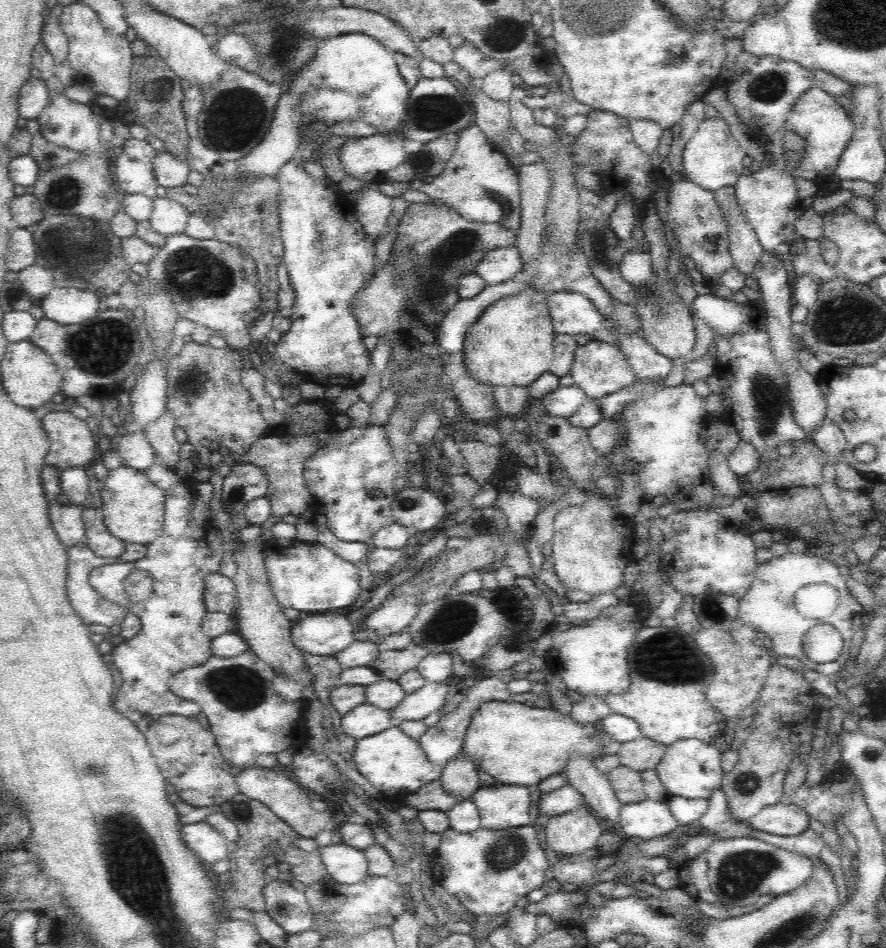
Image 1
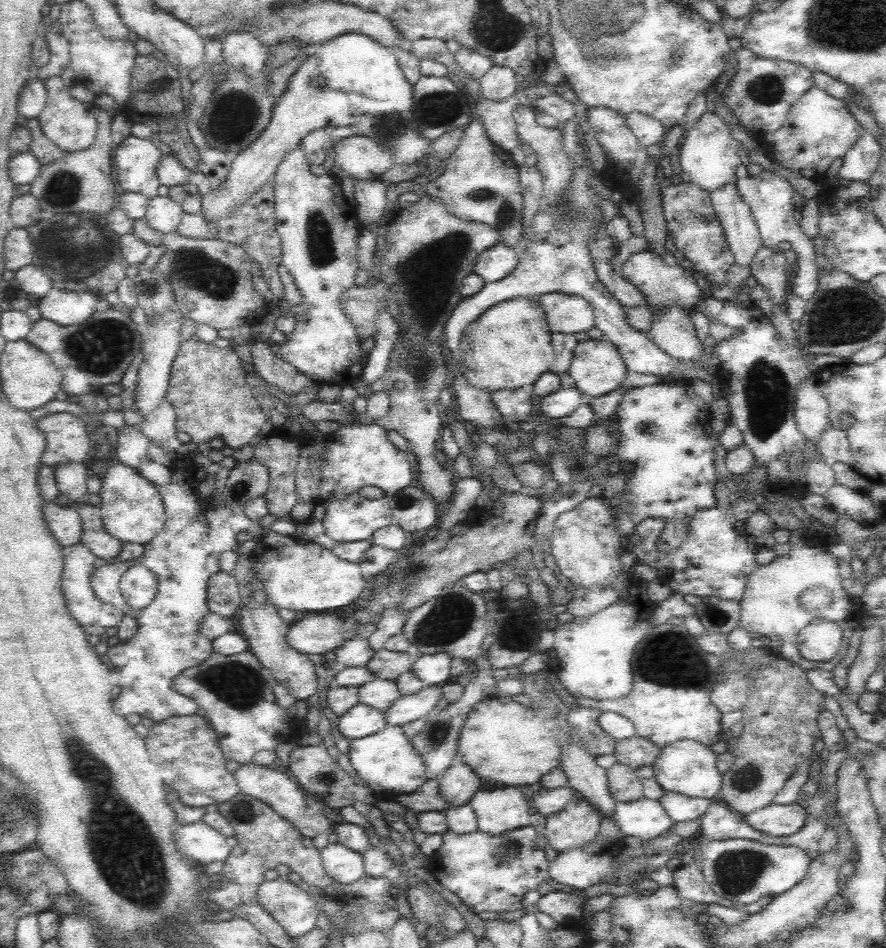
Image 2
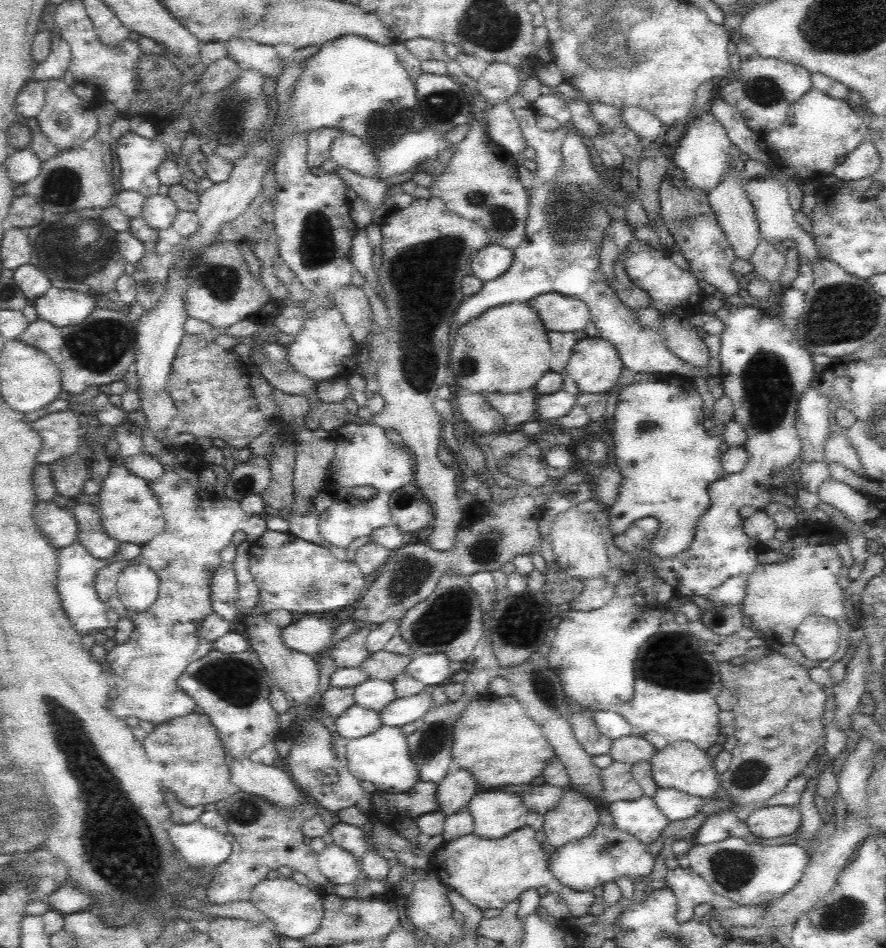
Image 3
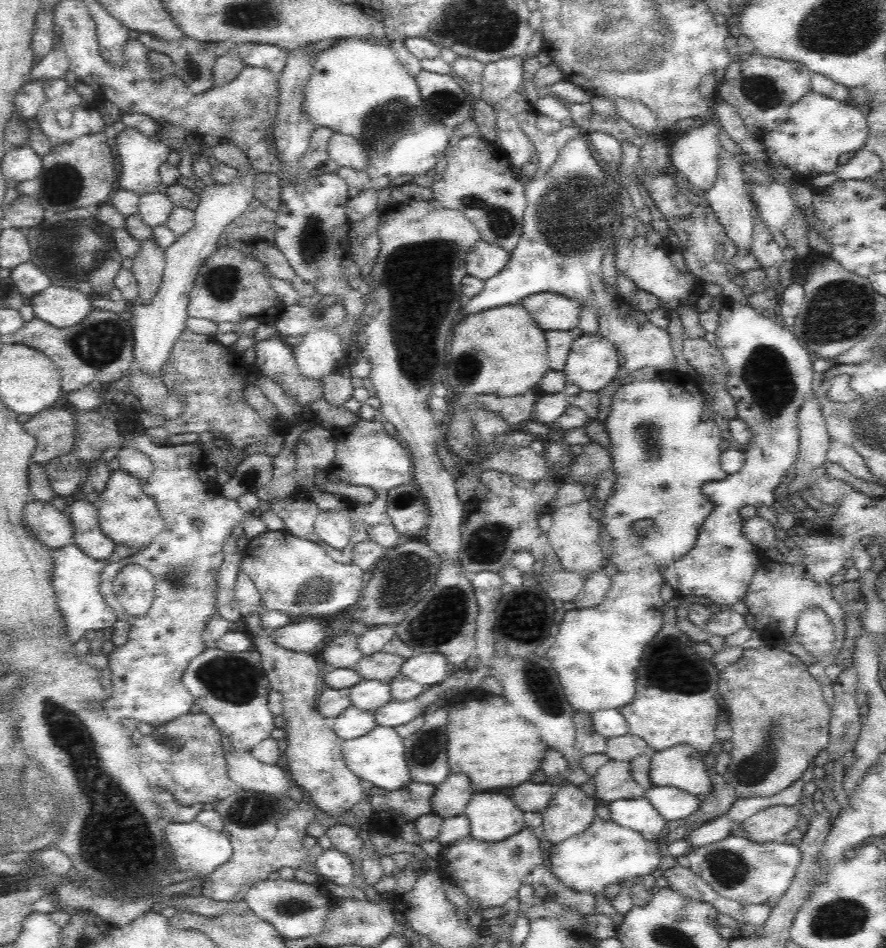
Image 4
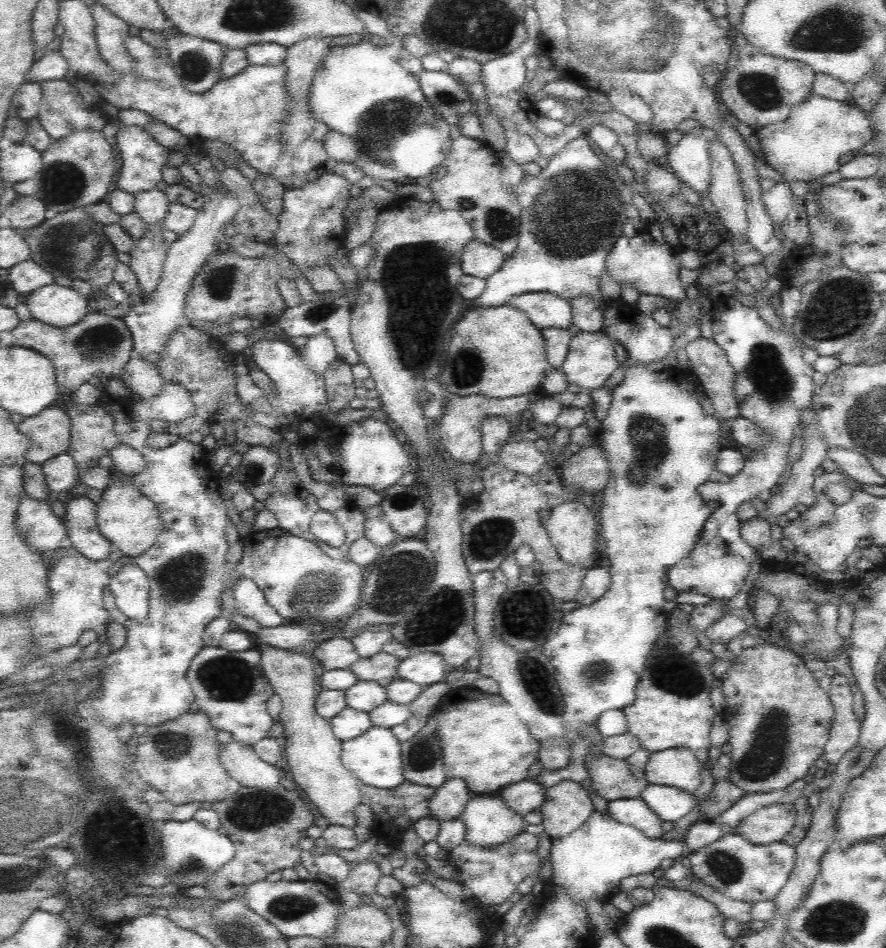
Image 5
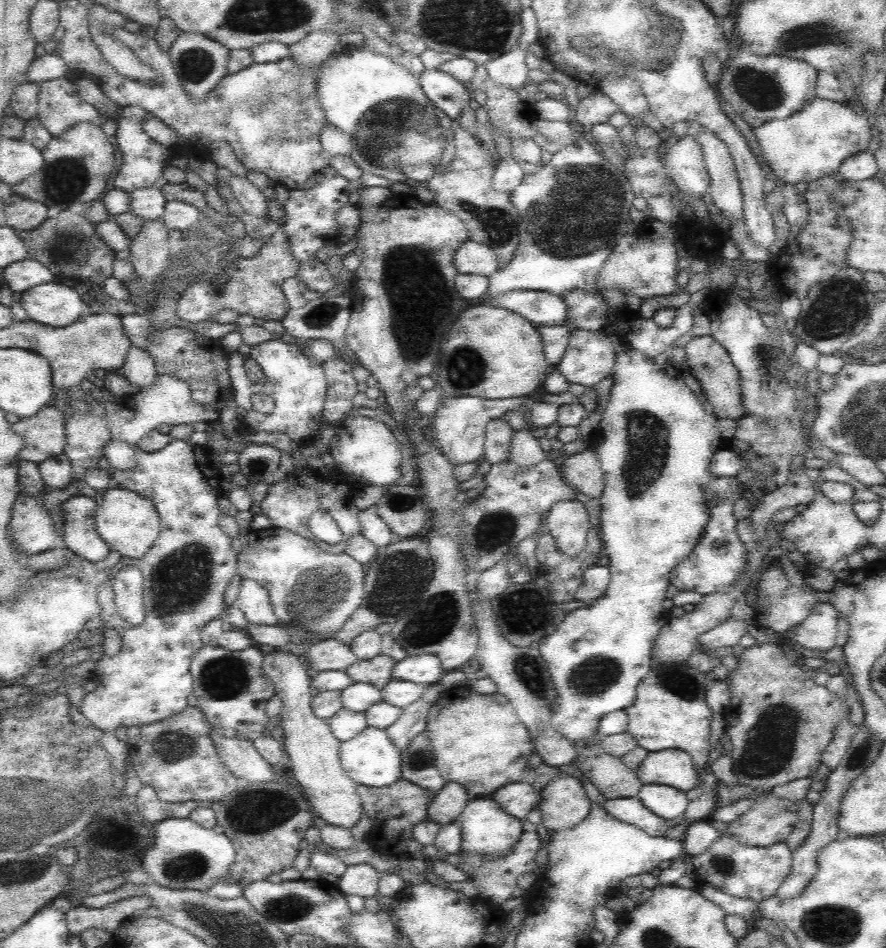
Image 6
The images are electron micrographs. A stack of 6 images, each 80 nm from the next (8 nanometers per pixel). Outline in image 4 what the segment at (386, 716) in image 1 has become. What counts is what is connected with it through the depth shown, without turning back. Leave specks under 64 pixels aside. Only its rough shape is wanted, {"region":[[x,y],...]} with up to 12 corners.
{"region":[[350,705],[332,728],[347,741],[376,728],[373,712]]}

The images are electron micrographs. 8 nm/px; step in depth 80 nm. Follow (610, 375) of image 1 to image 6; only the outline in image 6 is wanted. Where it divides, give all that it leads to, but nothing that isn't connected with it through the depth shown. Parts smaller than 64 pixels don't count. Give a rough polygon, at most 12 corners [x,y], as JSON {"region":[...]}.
{"region":[[576,329],[558,362],[571,382],[595,388],[617,354],[606,330]]}

